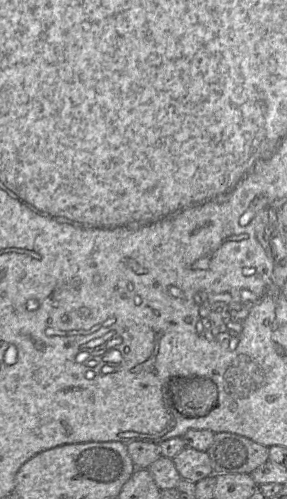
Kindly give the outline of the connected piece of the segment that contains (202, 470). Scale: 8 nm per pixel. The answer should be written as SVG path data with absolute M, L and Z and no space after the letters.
M185 447L172 460L181 479L193 483L197 483L214 473L210 457L206 451Z

